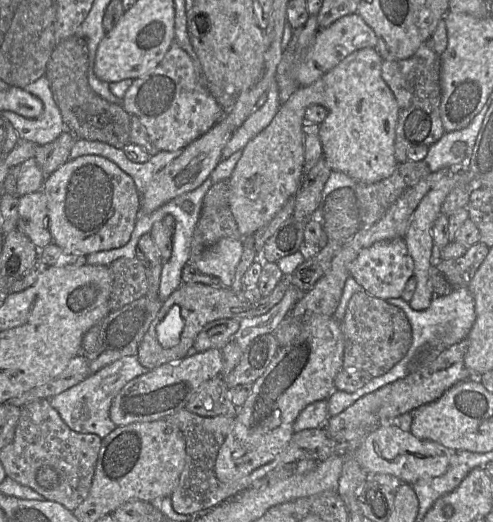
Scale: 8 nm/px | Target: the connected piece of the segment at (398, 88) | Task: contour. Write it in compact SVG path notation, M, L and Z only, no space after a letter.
M426 42L409 58L383 60L381 74L398 104L394 147L396 160L401 164L407 161L409 149L418 146L430 147L446 132L440 116L440 56L434 52L431 43Z

